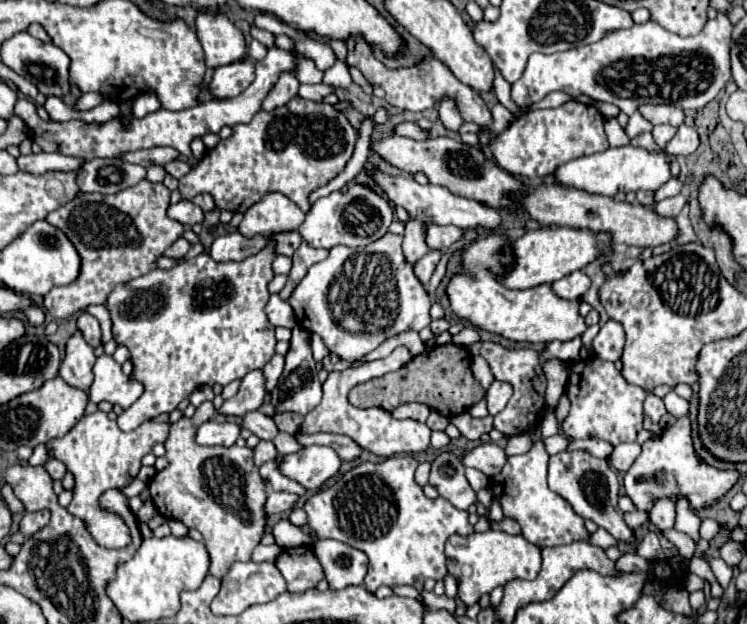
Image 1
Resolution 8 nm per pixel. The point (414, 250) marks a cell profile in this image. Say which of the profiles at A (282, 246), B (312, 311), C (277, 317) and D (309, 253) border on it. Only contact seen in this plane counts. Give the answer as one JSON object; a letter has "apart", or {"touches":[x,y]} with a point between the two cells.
{"A":"apart","B":{"touches":[404,253]},"C":"apart","D":"apart"}

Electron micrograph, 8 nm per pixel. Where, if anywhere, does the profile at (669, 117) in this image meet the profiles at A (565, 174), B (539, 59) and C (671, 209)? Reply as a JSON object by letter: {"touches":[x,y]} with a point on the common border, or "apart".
{"A":"apart","B":{"touches":[662,103]},"C":"apart"}

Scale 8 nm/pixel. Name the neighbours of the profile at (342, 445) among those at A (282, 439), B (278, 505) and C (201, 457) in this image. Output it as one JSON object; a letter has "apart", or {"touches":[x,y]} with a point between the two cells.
{"A":{"touches":[298,442]},"B":"apart","C":"apart"}

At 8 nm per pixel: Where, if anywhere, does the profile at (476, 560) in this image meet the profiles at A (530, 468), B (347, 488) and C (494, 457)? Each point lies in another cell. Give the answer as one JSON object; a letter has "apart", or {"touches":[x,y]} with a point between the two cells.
{"A":{"touches":[530,541]},"B":{"touches":[445,544]},"C":"apart"}

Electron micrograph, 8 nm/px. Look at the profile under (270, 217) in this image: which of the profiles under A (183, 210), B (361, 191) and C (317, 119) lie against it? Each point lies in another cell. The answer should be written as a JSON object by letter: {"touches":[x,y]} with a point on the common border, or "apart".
{"A":"apart","B":{"touches":[301,222]},"C":{"touches":[282,194]}}

